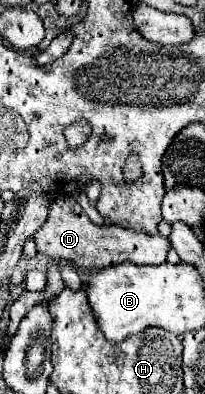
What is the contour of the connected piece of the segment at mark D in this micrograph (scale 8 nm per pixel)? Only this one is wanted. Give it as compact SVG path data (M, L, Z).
M57 197L49 209L47 221L35 231L33 241L37 251L49 259L71 261L79 267L87 269L103 269L109 265L117 265L123 261L131 261L135 265L163 263L167 257L169 241L161 235L149 237L145 233L137 233L131 229L121 229L117 225L95 225L89 221L81 205L75 197Z

